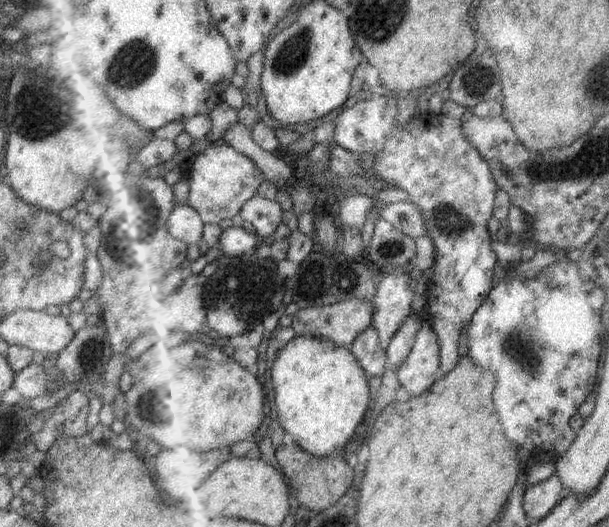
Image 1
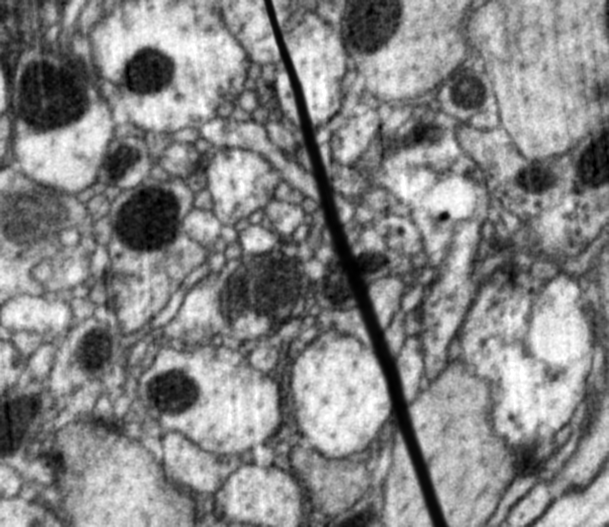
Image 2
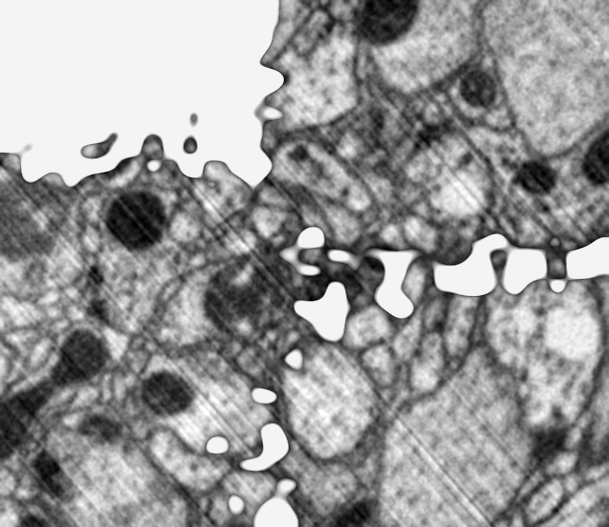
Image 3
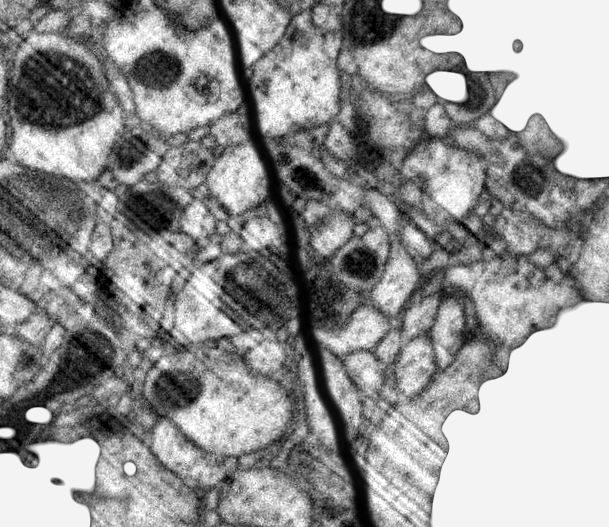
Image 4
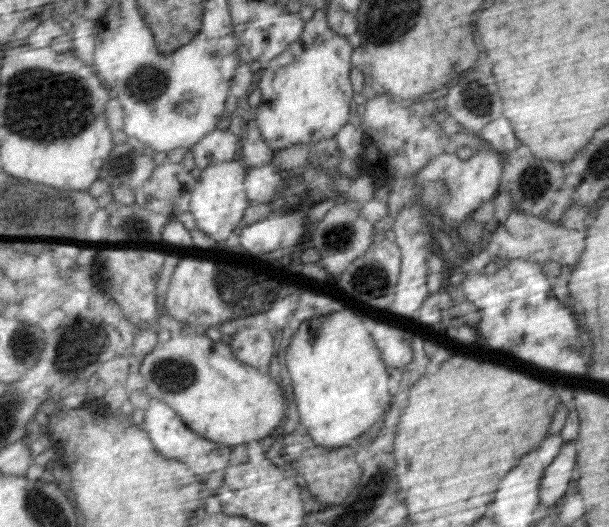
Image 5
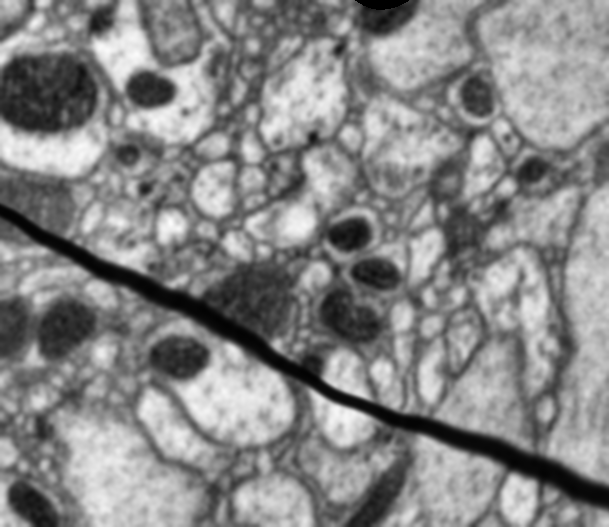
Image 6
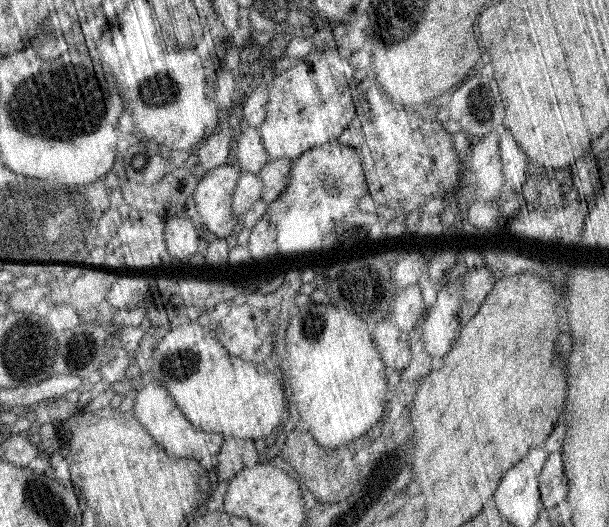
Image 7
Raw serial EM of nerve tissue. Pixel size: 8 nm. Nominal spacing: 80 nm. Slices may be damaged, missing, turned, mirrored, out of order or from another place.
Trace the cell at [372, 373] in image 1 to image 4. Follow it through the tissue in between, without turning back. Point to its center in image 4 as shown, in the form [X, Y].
[369, 372]

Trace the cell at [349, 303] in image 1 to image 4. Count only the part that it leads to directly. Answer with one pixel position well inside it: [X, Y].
[370, 325]

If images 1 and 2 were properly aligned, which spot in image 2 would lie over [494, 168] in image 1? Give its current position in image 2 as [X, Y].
[489, 178]

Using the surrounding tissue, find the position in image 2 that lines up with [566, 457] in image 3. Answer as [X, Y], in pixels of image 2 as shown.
[552, 461]

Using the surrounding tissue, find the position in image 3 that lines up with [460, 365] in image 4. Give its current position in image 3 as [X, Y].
[474, 360]

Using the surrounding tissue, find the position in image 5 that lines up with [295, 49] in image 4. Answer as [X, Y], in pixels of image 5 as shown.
[310, 52]

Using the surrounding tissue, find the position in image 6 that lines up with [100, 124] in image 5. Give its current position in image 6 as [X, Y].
[96, 117]

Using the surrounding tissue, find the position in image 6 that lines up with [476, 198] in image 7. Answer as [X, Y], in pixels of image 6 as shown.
[475, 181]

